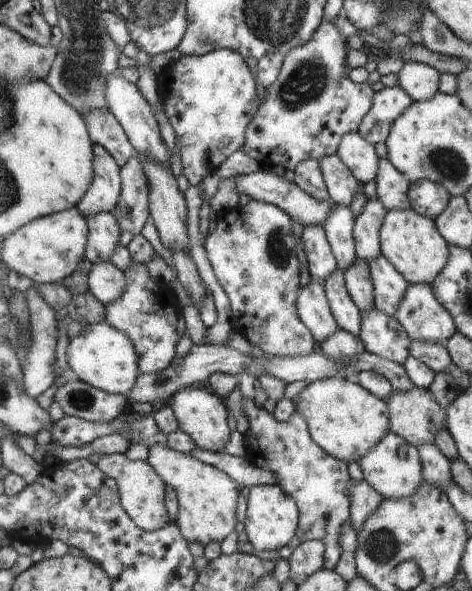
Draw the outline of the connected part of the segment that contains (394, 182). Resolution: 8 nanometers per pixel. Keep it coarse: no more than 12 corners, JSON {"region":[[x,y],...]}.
{"region":[[379,160],[376,195],[386,211],[412,209],[410,181]]}

